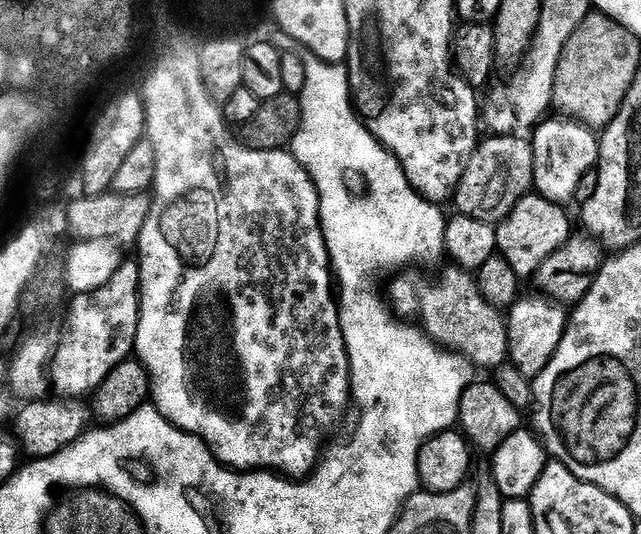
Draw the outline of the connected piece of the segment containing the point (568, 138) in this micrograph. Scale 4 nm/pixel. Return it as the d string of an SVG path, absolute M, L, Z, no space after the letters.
M545 119L535 129L531 137L532 153L534 154L535 191L554 203L564 206L567 200L576 196L580 183L588 171L595 169L600 155L598 136L589 125L577 122L575 119L551 120Z

